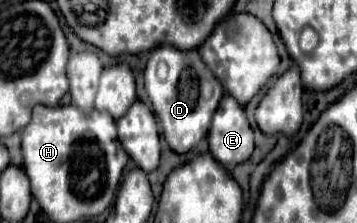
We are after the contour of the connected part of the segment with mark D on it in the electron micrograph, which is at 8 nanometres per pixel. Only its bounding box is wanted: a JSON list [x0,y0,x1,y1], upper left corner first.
[145,45,225,153]

